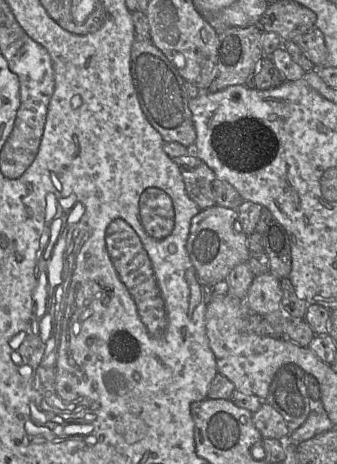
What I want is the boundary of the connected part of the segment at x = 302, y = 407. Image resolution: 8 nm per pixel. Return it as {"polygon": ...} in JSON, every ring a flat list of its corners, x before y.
{"polygon":[[288,363,283,365,275,374,270,387,269,392,264,402,270,404,281,414,286,422,286,425,291,432,298,429,306,421,308,415,314,408,314,403,309,397,306,383,305,371,296,364]]}

